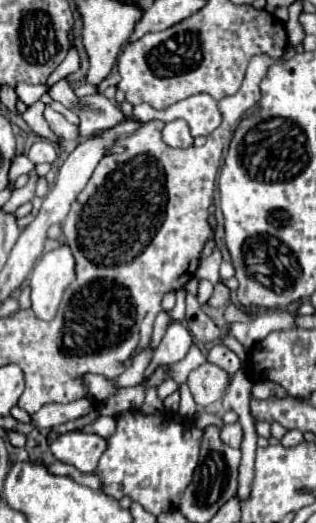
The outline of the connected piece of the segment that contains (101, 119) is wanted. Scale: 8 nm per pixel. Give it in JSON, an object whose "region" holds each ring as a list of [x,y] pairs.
{"region":[[[66,79],[56,83],[48,95],[54,101],[60,101],[62,105],[66,105],[70,111],[74,111],[80,117],[80,125],[78,125],[80,142],[96,135],[98,131],[112,129],[116,127],[116,123],[122,123],[126,119],[122,109],[116,107],[114,101],[106,99],[101,93],[88,97],[76,97]]]}

